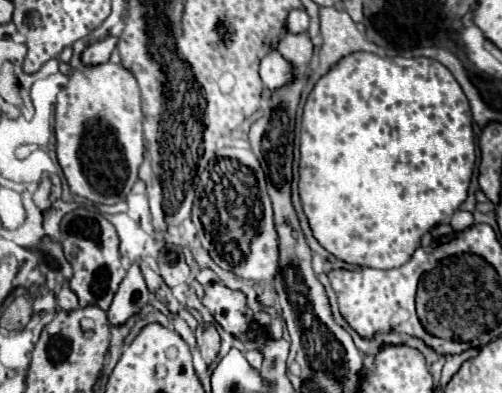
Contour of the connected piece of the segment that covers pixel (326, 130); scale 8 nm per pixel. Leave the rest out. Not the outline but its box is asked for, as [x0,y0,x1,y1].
[298,51,476,269]

